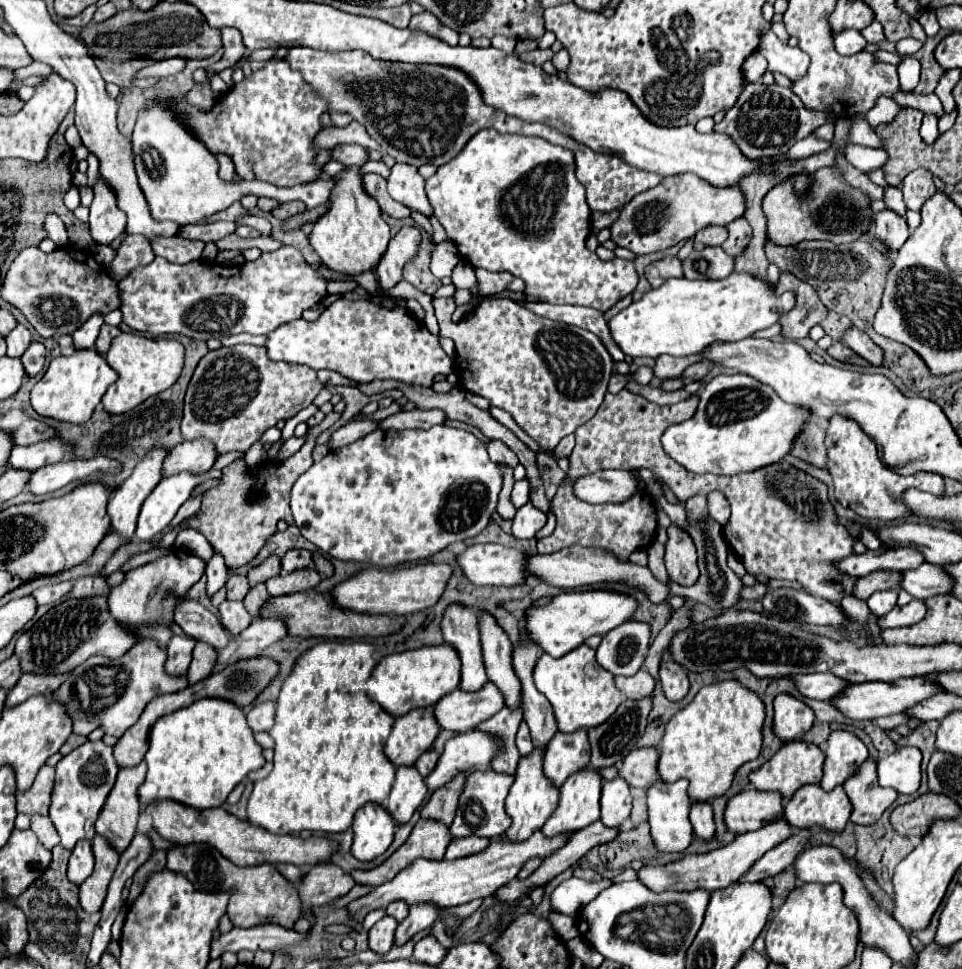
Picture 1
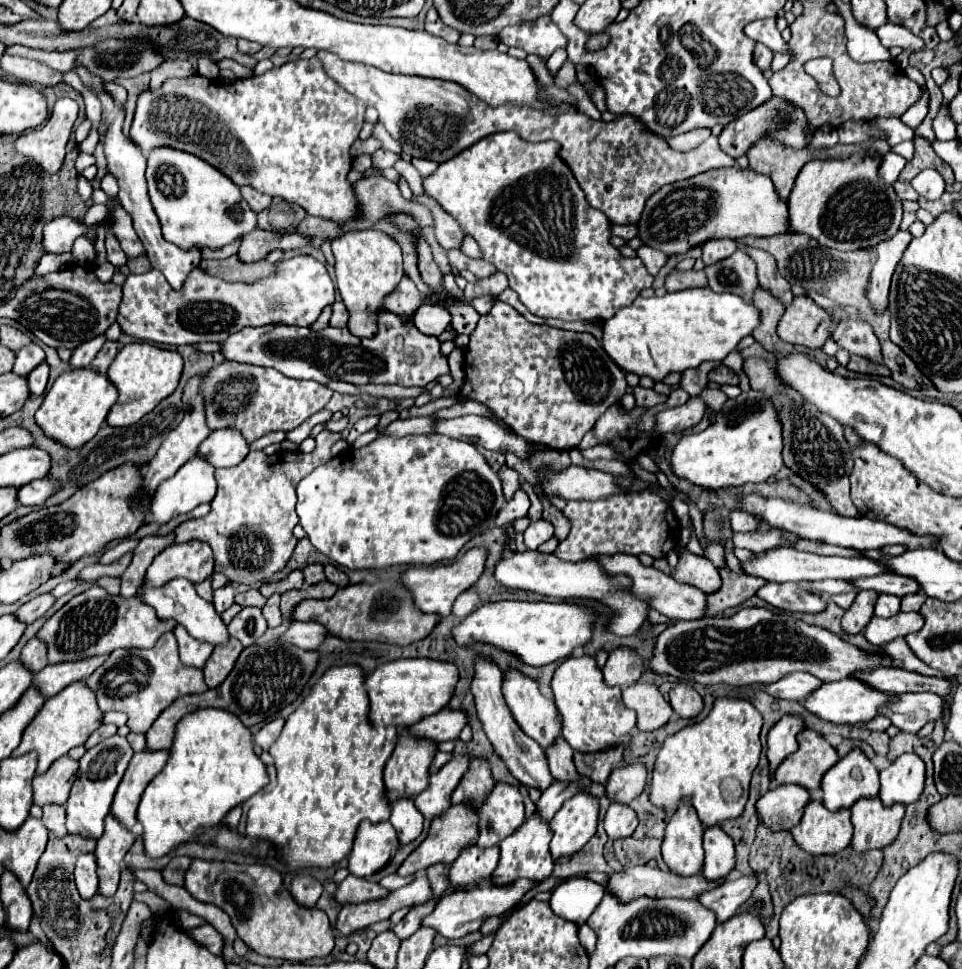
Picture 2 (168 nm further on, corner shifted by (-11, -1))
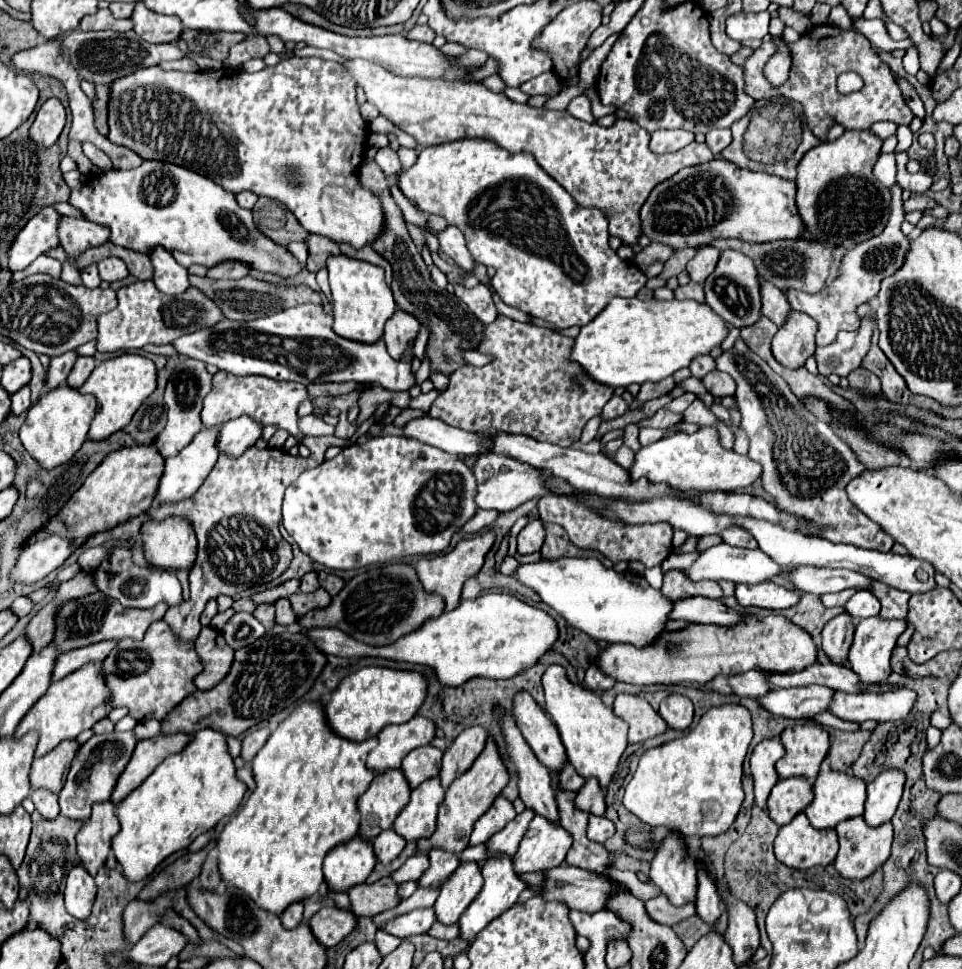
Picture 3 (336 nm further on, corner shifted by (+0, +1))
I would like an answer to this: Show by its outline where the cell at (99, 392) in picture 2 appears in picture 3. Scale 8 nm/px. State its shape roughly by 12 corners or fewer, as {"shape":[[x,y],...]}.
{"shape":[[57,387],[27,411],[19,439],[47,471],[87,439],[97,401]]}

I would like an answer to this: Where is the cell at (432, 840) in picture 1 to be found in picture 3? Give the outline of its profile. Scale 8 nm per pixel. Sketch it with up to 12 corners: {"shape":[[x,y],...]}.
{"shape":[[493,737],[445,791],[437,831],[417,843],[461,853],[509,781]]}

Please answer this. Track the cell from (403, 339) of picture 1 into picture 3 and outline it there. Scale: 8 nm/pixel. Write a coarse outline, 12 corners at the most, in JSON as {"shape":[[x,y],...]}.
{"shape":[[321,305],[175,339],[179,355],[233,375],[301,385],[415,385],[397,363],[335,335]]}

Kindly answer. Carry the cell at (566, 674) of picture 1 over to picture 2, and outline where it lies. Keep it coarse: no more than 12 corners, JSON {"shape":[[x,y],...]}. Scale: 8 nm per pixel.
{"shape":[[590,655],[552,677],[562,737],[576,751],[618,745],[636,727],[620,687]]}

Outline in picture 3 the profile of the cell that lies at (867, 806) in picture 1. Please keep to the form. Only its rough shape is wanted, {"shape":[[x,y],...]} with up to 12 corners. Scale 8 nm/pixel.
{"shape":[[893,825],[835,827],[841,877],[863,881],[891,855]]}

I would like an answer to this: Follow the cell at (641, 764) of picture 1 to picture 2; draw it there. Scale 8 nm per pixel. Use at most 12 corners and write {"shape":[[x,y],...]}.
{"shape":[[644,763],[622,765],[606,783],[612,801],[630,803],[648,779]]}

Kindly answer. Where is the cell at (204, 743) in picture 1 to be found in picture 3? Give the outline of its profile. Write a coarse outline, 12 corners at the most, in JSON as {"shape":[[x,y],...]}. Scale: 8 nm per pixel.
{"shape":[[197,731],[117,805],[111,849],[149,877],[235,813],[225,737]]}

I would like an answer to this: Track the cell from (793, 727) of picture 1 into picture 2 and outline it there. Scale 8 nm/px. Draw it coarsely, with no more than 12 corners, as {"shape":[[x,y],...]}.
{"shape":[[784,715],[768,733],[770,773],[798,749],[808,729]]}

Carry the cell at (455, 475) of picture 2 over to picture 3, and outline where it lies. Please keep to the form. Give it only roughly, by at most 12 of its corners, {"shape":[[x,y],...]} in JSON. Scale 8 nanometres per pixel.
{"shape":[[409,437],[343,449],[285,491],[313,561],[445,551],[477,511],[455,455]]}

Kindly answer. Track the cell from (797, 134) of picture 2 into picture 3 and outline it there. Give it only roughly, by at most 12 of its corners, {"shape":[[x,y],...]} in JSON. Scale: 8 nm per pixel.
{"shape":[[731,131],[707,133],[705,143],[717,157],[731,143]]}

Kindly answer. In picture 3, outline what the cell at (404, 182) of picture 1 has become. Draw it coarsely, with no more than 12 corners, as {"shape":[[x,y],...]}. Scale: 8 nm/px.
{"shape":[[449,225],[439,245],[467,275],[475,271],[465,237]]}

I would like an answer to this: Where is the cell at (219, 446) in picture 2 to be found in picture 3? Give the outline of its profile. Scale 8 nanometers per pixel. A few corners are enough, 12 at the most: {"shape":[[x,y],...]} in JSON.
{"shape":[[249,415],[227,421],[219,451],[235,457],[253,447],[263,427]]}

